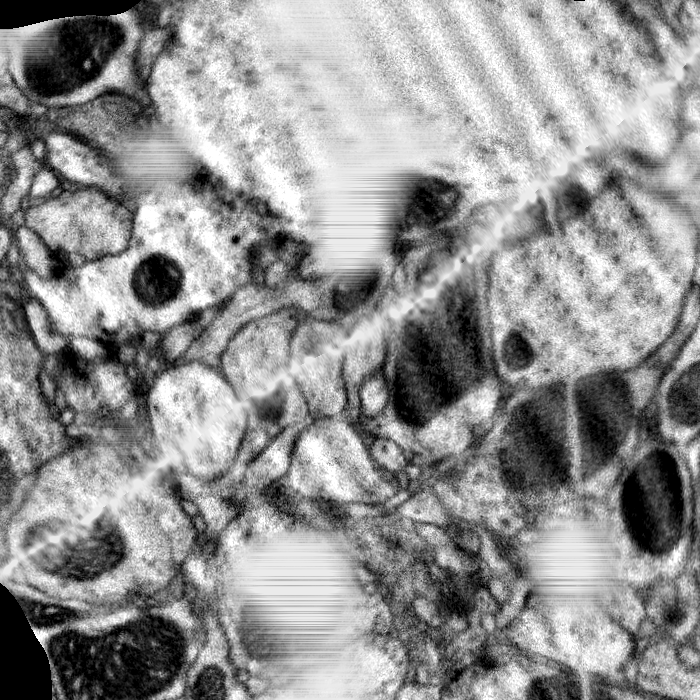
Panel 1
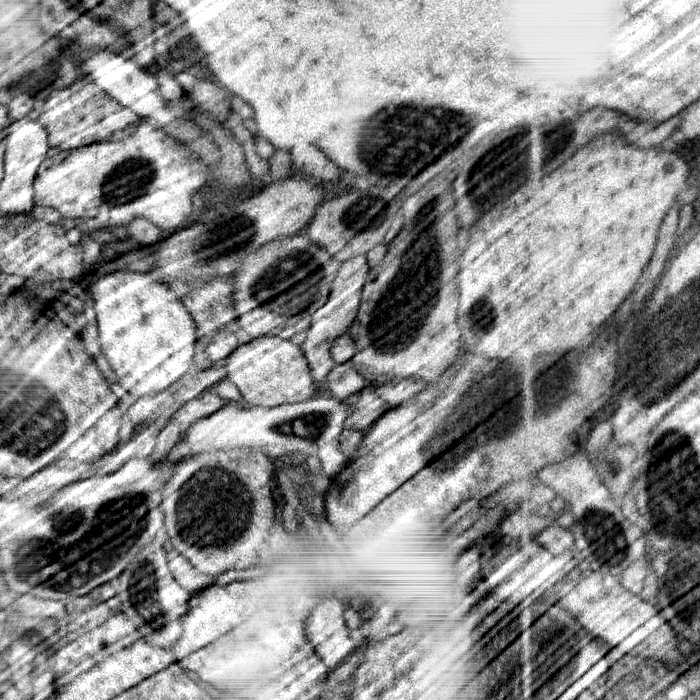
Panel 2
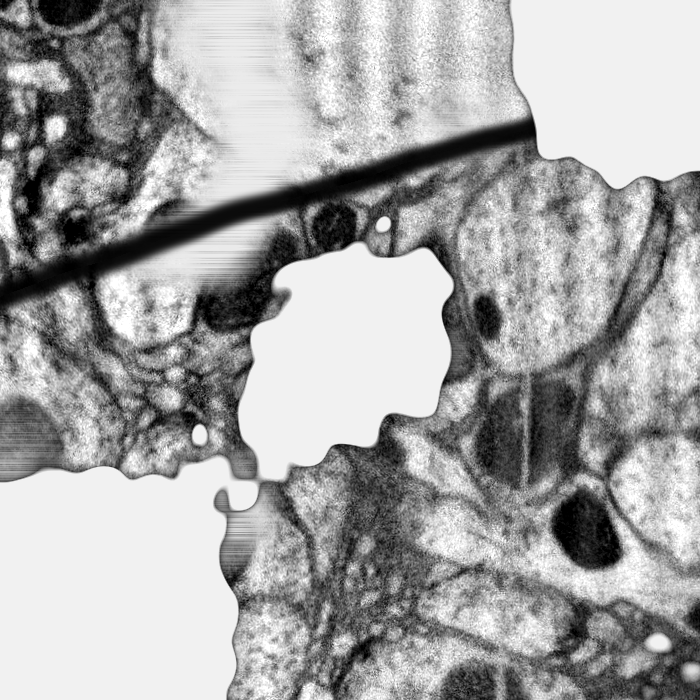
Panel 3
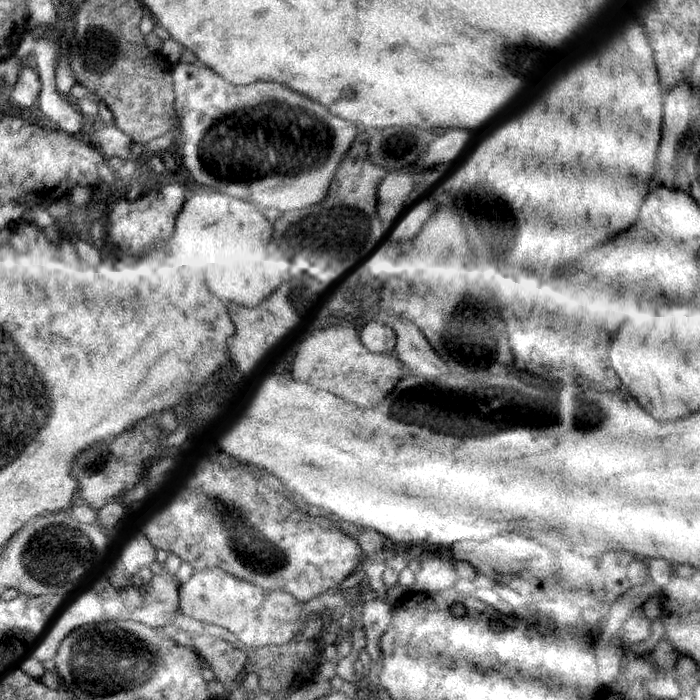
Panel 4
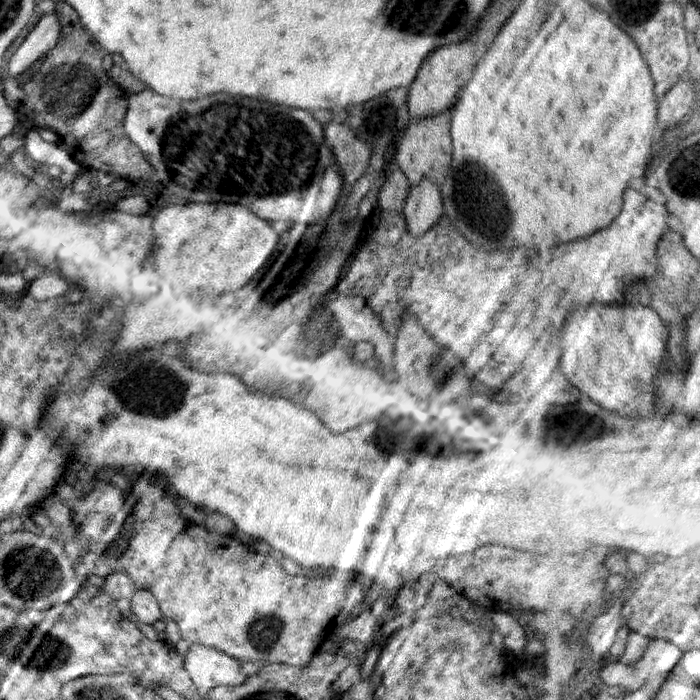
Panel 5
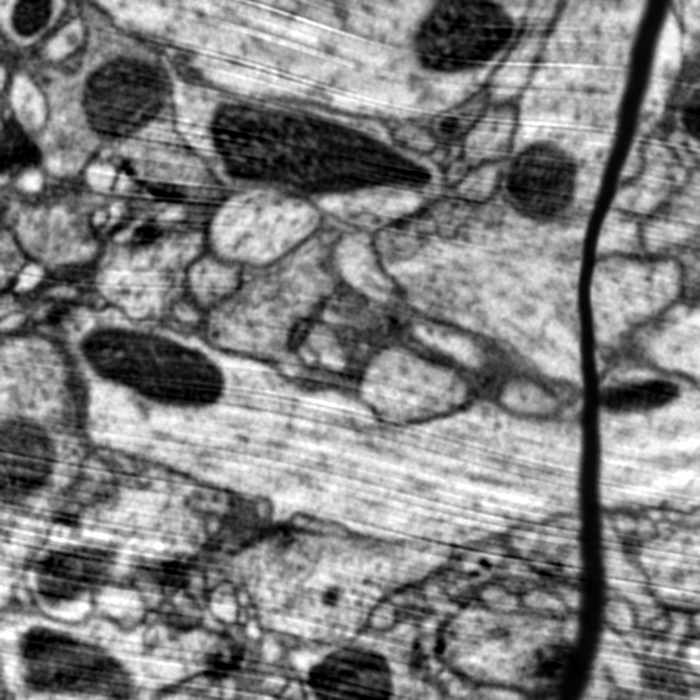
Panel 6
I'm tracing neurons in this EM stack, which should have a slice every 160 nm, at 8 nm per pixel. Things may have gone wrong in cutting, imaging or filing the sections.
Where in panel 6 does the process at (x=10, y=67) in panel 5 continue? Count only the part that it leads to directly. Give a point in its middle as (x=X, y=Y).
(x=67, y=41)

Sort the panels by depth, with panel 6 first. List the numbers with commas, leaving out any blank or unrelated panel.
6, 5, 4, 3, 1, 2

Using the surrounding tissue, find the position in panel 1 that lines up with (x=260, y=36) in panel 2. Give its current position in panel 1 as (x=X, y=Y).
(x=257, y=121)

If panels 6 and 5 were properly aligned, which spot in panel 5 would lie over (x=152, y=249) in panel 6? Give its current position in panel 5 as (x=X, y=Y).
(x=95, y=231)

